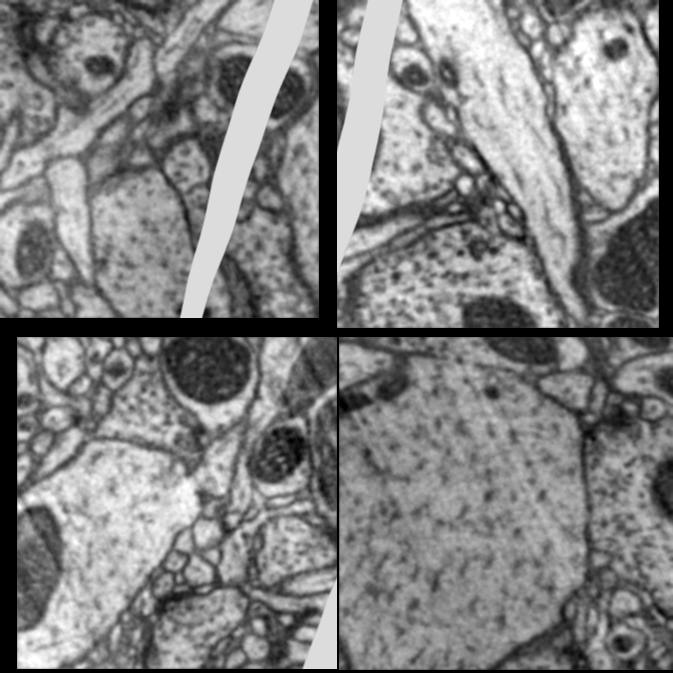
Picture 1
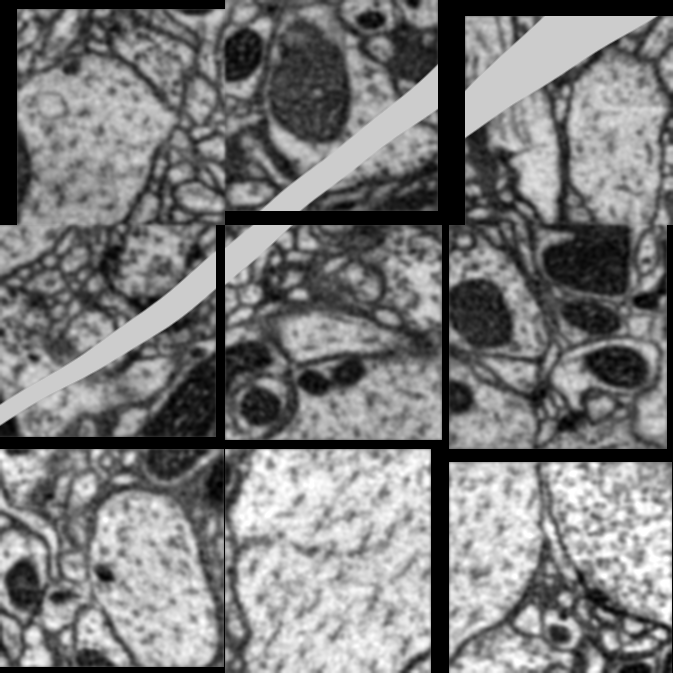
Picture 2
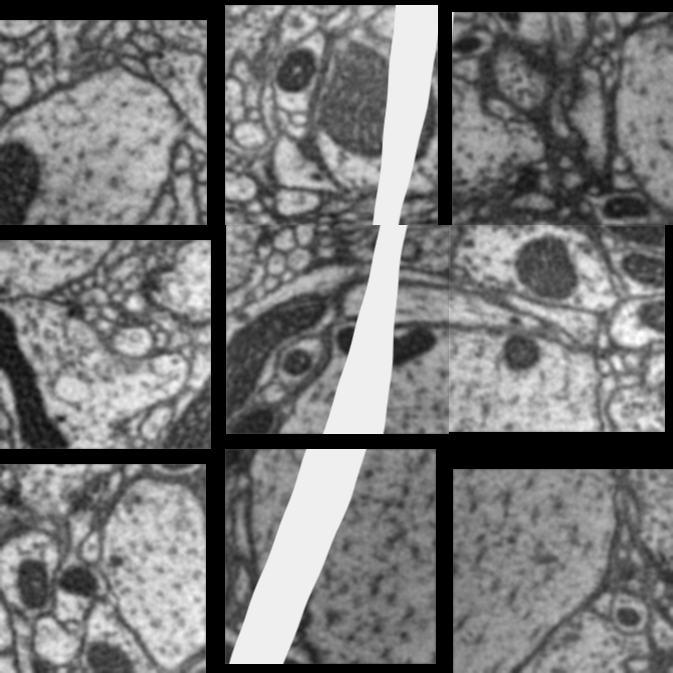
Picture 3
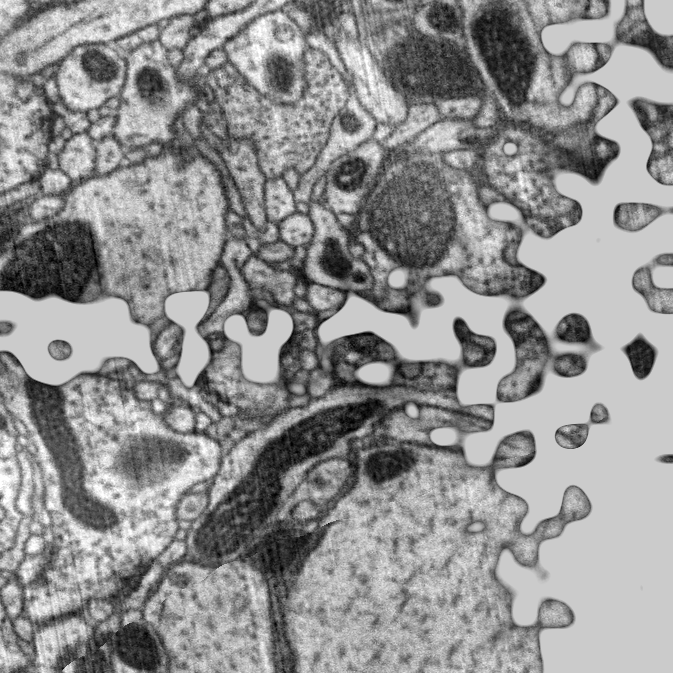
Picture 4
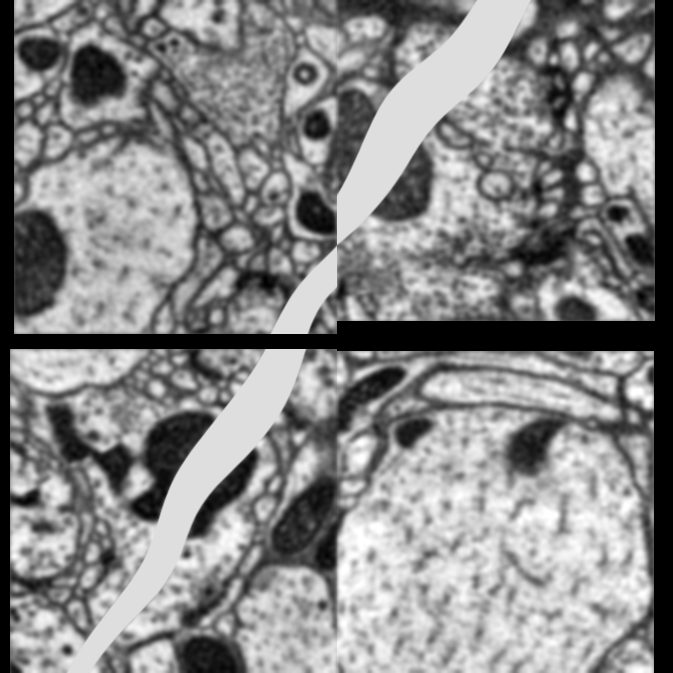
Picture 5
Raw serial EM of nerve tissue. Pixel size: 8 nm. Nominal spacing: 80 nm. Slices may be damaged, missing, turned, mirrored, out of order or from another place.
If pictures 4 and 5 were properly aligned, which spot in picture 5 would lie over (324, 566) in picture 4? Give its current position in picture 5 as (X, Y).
(349, 551)

